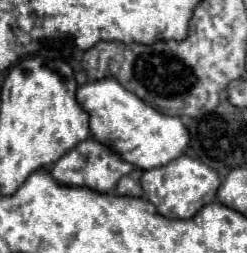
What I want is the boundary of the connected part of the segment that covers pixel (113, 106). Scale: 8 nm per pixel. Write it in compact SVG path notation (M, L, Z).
M101 79L85 83L77 89L77 103L89 115L91 137L119 153L123 161L133 163L139 169L155 169L183 155L189 143L189 131L179 117L161 115L147 107L135 93L129 93L123 85L113 79Z

